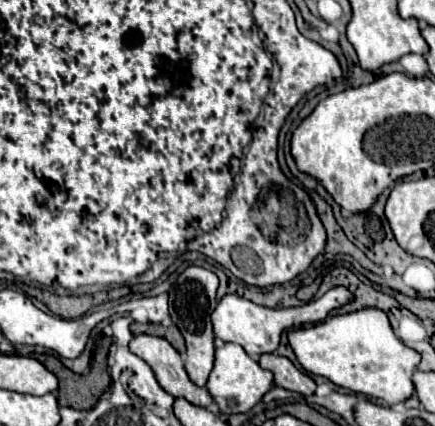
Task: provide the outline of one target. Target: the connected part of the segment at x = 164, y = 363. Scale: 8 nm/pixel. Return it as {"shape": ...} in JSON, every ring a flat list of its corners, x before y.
{"shape":[[137,335,131,339,129,349,137,357,141,357,145,363,149,363,157,381,169,395,183,397,189,403,199,407,207,407,213,403,209,391,203,387,197,387,187,377,181,355,175,351,175,347,167,339,155,337,155,335]]}

